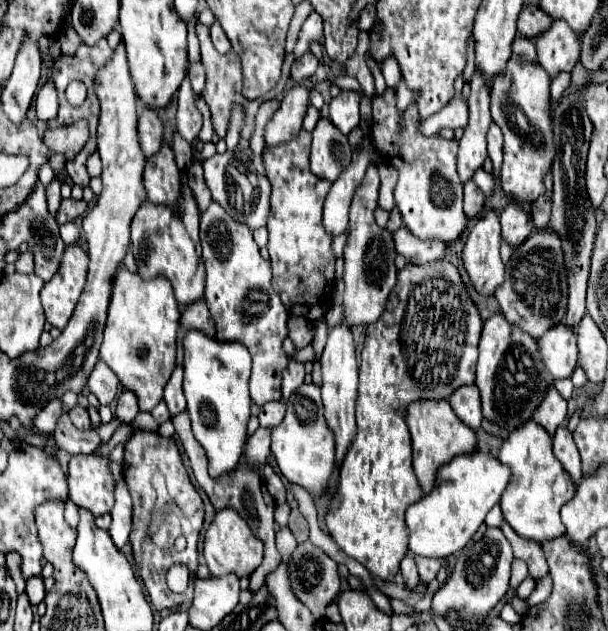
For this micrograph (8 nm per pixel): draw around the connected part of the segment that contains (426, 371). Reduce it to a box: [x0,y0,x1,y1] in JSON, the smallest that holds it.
[325,259,481,581]

